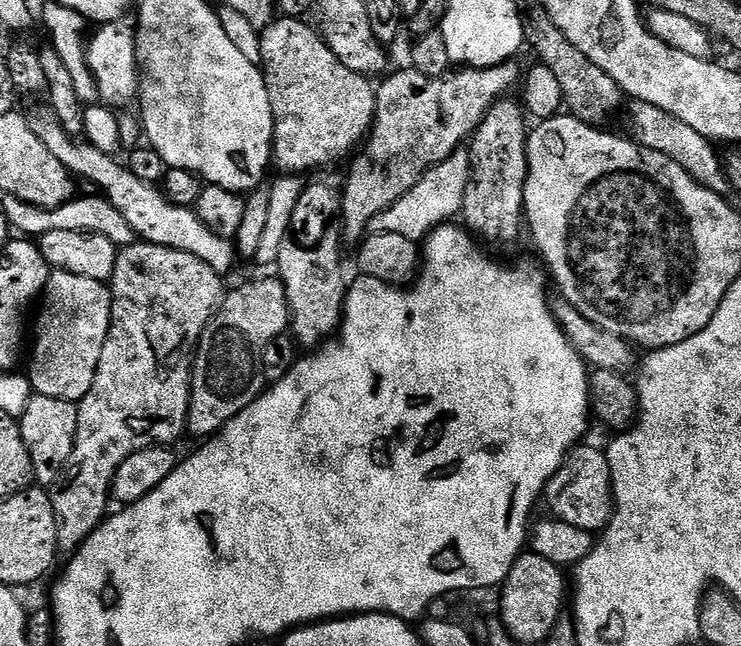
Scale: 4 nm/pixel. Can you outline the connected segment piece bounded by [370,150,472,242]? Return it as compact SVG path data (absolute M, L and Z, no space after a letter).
M467 151L456 152L446 162L429 168L425 176L410 189L405 196L398 198L394 206L390 206L370 226L372 232L389 232L402 234L402 238L410 238L417 242L428 239L428 235L440 224L449 223L461 215L466 186L472 173L472 158Z

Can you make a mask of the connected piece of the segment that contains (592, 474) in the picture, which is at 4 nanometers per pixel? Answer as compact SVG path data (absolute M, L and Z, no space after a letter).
M577 446L568 453L568 459L564 465L554 474L554 478L546 489L546 504L552 507L551 515L555 519L566 522L570 526L578 526L578 530L586 530L593 534L607 528L608 521L612 519L612 475L608 465L607 455L596 448L584 448Z

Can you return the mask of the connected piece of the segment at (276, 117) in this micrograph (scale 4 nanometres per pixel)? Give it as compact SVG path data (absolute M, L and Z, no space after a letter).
M276 18L260 32L260 64L264 83L268 85L274 125L274 164L280 168L293 164L297 173L328 168L339 160L347 161L363 145L376 117L376 88L373 81L362 74L354 74L354 70L343 68L319 31L313 25L311 28L304 23L308 22L300 18Z

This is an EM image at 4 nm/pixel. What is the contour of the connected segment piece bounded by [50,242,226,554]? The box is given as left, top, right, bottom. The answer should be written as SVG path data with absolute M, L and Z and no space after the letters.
M137 242L117 251L110 281L112 321L106 334L106 346L102 346L102 358L90 390L78 401L78 434L74 450L70 458L66 458L66 466L62 466L62 474L58 474L50 486L58 530L56 546L61 553L71 554L81 548L96 527L104 523L109 511L112 481L130 454L175 445L175 440L185 435L192 389L192 351L199 344L204 328L220 311L226 295L224 280L225 277L206 266L202 258L173 248Z

